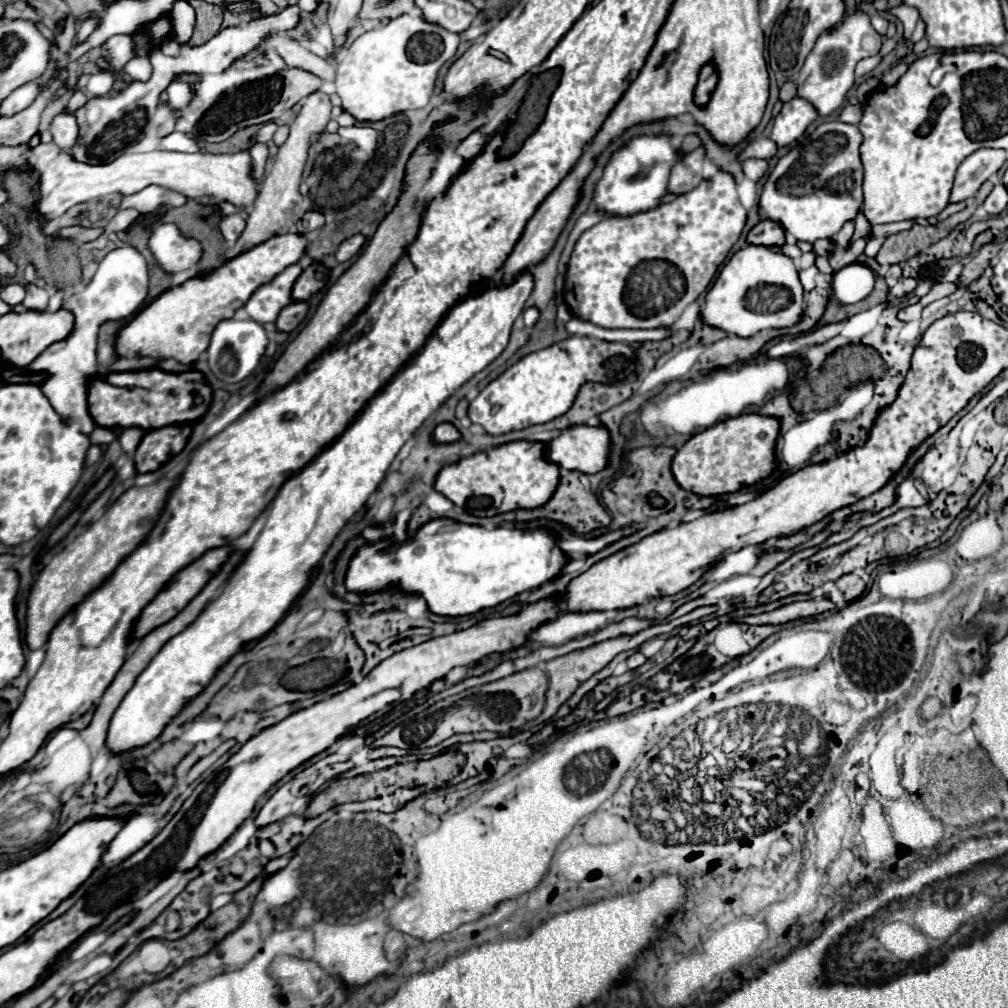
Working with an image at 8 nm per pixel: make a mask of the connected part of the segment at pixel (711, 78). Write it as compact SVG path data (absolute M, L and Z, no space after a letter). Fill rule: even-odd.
M705 65L701 69L699 83L697 83L697 89L695 89L695 103L697 105L705 105L709 101L709 95L715 89L715 83L717 83L717 73L715 73L713 65Z

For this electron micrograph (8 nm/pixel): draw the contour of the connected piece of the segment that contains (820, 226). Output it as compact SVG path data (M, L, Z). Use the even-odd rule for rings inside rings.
M841 121L819 125L813 135L801 141L801 145L795 145L787 155L783 155L769 173L759 197L761 219L779 223L783 231L793 235L797 241L813 243L837 233L861 207L863 169L859 145L861 133L855 125Z

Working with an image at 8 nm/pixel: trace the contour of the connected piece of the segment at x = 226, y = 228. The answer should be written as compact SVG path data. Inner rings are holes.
M235 213L235 215L229 215L229 217L225 217L225 219L221 221L221 233L223 233L223 237L225 237L229 243L235 243L235 241L241 237L245 225L247 225L247 223L245 223L245 217L239 215L239 213Z

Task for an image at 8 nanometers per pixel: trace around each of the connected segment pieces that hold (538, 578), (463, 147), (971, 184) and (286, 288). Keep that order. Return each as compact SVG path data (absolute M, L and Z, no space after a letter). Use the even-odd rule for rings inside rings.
M431 519L421 525L411 539L395 545L391 539L367 541L363 543L349 561L345 573L345 589L357 595L369 595L385 589L397 587L403 593L415 593L427 601L431 613L441 617L465 617L473 615L481 609L497 607L499 603L513 599L523 591L531 591L541 587L547 581L553 581L563 575L563 569L569 563L569 557L559 547L561 539L545 529L523 531L523 529L507 529L495 527L485 529L481 525L467 525L453 519Z
M477 131L477 133L469 135L465 141L461 141L461 145L457 147L455 153L459 153L461 157L465 157L465 161L469 161L469 157L475 157L477 149L481 149L481 141L485 141L485 139L483 139L481 131Z
M979 149L977 153L969 155L957 169L951 201L963 201L977 193L977 189L995 175L1001 165L1005 163L1003 149Z
M289 265L273 281L261 285L245 303L245 311L249 313L249 317L259 323L277 321L279 311L293 301L291 291L301 271L303 269L299 265Z

